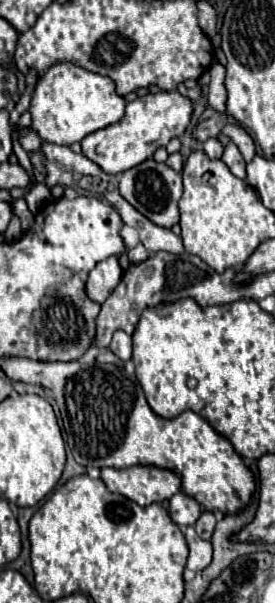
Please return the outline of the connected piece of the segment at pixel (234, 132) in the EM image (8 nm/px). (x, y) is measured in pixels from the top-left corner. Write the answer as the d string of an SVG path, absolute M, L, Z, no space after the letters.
M226 125L224 127L224 135L230 137L230 141L240 149L244 161L248 163L248 159L252 159L252 155L256 155L256 145L252 141L252 137L244 131L244 127L240 125Z

